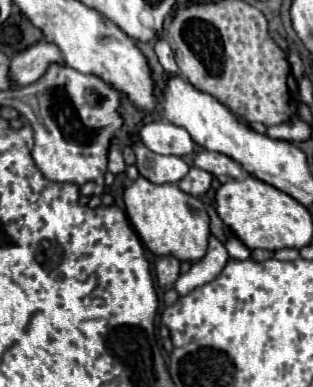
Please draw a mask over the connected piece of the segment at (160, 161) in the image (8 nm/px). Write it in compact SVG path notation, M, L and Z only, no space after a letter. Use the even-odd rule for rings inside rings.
M130 134L128 138L130 138L132 150L136 154L136 168L138 168L140 176L150 180L152 184L178 182L188 174L190 166L182 158L156 154L156 152L148 150L144 144L140 144L140 140L134 134Z

